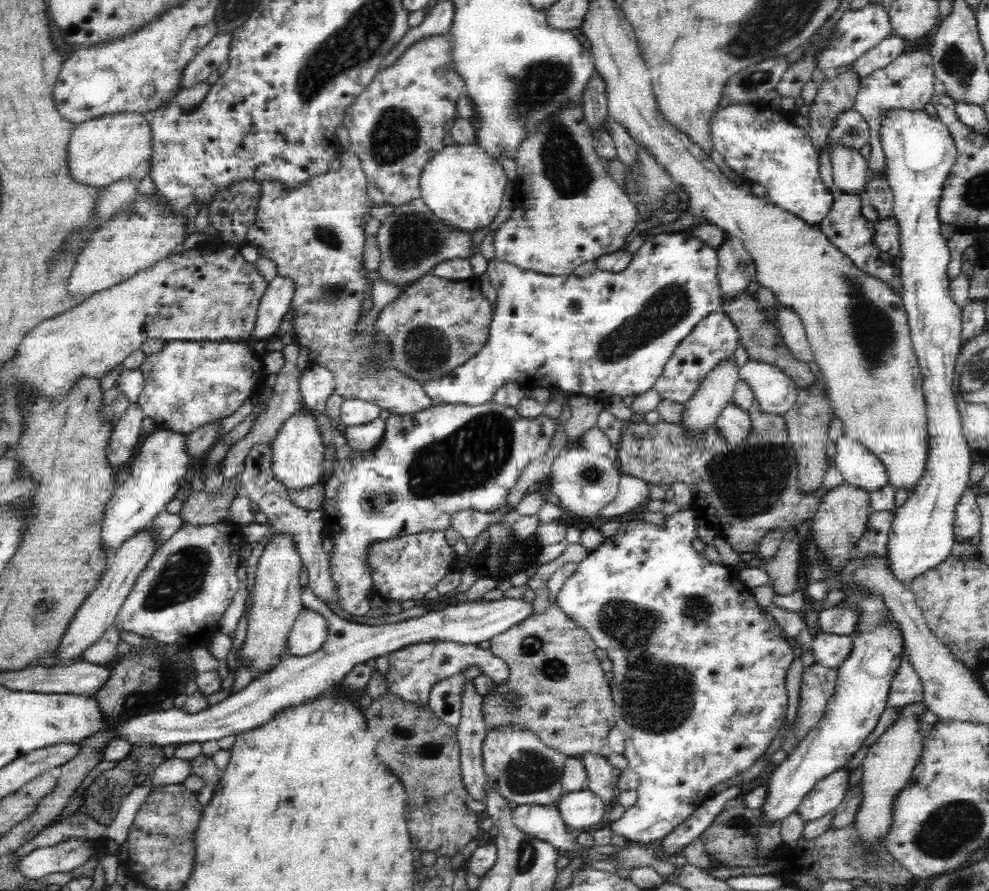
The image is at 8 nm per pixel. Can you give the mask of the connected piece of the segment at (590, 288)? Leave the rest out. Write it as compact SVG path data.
M669 233L654 236L640 246L640 248L631 254L631 262L621 272L607 272L597 270L592 272L586 278L578 278L574 274L561 276L548 276L537 274L533 271L522 271L514 264L509 264L497 259L488 262L486 274L490 277L493 286L496 289L497 297L495 309L493 310L493 319L490 320L489 340L487 344L480 348L476 355L464 364L455 368L452 373L439 378L438 380L429 380L423 383L423 389L426 395L433 401L446 404L466 404L468 406L476 406L491 400L494 392L501 386L508 383L518 383L520 386L528 386L528 388L544 388L554 391L561 391L566 394L576 393L584 396L592 396L603 400L604 402L616 394L616 396L638 396L646 389L652 388L658 376L662 374L666 361L674 354L678 346L690 335L690 332L696 328L705 316L711 312L716 312L722 307L721 288L719 279L717 278L717 253L705 242L697 240L689 234Z

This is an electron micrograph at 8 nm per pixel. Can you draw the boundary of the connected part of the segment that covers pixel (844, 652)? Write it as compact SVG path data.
M818 633L813 638L815 662L822 666L837 669L839 665L850 656L853 648L851 635L838 635L837 633Z

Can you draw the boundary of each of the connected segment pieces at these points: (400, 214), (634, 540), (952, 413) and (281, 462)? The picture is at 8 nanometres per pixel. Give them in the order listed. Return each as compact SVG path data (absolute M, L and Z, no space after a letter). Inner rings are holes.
M421 198L396 208L392 216L382 221L382 228L377 236L378 246L382 250L382 264L377 271L384 282L396 284L400 288L416 283L422 274L432 272L441 263L472 256L471 235L447 228L424 205Z
M692 508L685 510L685 511L678 511L675 512L673 515L668 515L668 518L665 518L666 522L664 522L664 526L654 526L654 524L646 523L646 522L630 522L630 524L626 524L626 526L634 526L634 530L628 530L628 534L618 534L618 536L612 536L612 538L608 538L605 540L600 546L595 548L593 551L589 552L582 557L582 561L578 563L578 567L575 572L564 582L560 590L558 591L556 597L556 603L558 603L558 607L565 612L567 617L570 617L570 620L574 621L574 624L577 624L580 628L585 628L586 631L589 632L590 637L594 641L594 646L597 649L604 649L606 651L606 655L610 661L612 661L612 672L614 672L614 678L610 682L611 688L611 696L615 705L615 720L616 720L616 727L618 727L626 737L625 742L625 757L628 759L629 768L630 770L634 770L639 774L639 787L637 788L637 801L632 808L628 808L626 813L622 818L616 820L616 822L612 822L612 832L613 834L620 834L620 836L624 836L624 838L628 838L628 841L633 840L633 842L654 842L654 840L660 840L660 838L664 838L666 835L669 835L674 829L678 828L680 824L685 823L687 819L695 812L697 809L702 806L701 804L708 798L710 792L712 792L713 787L716 784L720 784L721 782L726 782L731 778L736 778L736 776L740 776L742 772L748 770L754 761L757 758L760 758L762 754L769 748L771 742L774 740L778 730L780 730L780 726L784 720L786 720L787 714L787 707L788 707L788 694L785 688L785 675L786 672L789 671L790 663L793 662L793 658L795 654L793 653L793 649L790 648L789 641L785 639L785 632L782 630L782 627L775 621L772 615L764 612L764 609L760 607L757 601L754 600L753 592L750 591L751 588L748 588L740 577L738 573L730 566L718 566L718 564L710 564L704 555L700 556L696 550L692 547L692 541L697 538L697 522L698 522L698 515L696 511Z
M892 109L883 114L879 135L883 151L886 155L887 181L894 194L893 220L898 222L900 243L900 269L898 275L902 280L902 300L907 312L907 323L911 340L923 376L923 393L927 408L927 431L929 434L929 453L926 472L915 486L914 492L906 502L894 513L894 522L890 529L887 544L889 569L895 579L904 585L909 585L912 579L938 566L947 556L951 555L952 545L958 540L954 532L955 506L961 499L962 492L969 486L969 475L973 465L971 448L968 446L963 428L960 426L961 416L957 409L953 380L955 364L962 348L961 310L948 294L947 267L950 261L950 251L940 234L941 222L938 219L938 208L941 202L943 184L950 174L957 159L957 146L951 132L936 117L925 111L914 109Z
M302 408L284 422L274 440L271 442L271 468L275 480L284 485L288 492L299 491L322 483L324 466L324 445L320 425L310 410Z

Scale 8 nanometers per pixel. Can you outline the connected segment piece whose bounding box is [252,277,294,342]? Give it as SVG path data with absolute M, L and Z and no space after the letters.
M274 278L262 294L258 304L257 322L254 328L254 339L265 341L279 330L284 314L288 312L290 300L294 294L294 283L284 278Z

